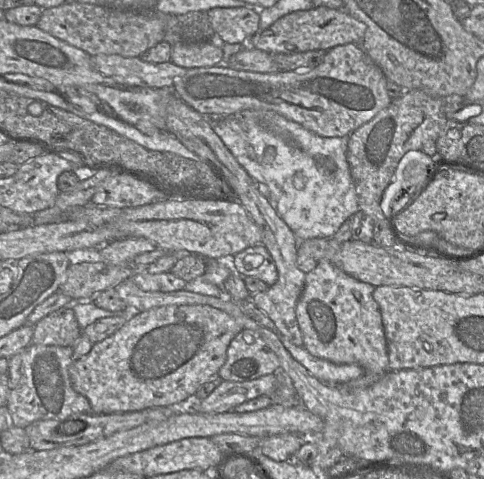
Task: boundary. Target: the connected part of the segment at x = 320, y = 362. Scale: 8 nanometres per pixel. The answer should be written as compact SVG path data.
M275 324L271 331L278 337L285 349L296 361L312 376L324 383L342 385L360 378L365 373L364 369L356 364L335 364L311 355L304 346L293 344L279 331Z

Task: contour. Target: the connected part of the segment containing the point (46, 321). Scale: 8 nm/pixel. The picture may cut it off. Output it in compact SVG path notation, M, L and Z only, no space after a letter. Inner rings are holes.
M66 305L42 318L34 326L32 343L72 347L81 334L72 305Z

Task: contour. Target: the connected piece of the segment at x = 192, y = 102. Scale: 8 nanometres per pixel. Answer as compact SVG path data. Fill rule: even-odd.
M350 43L332 48L318 66L303 71L258 73L234 70L227 65L190 68L175 78L173 89L185 103L207 117L230 116L247 109L270 110L319 136L342 137L352 134L390 105L392 99L386 84L387 78L382 70L361 47Z

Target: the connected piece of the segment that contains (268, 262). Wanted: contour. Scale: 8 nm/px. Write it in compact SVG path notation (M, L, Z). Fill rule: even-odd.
M262 243L233 255L232 270L242 277L256 277L268 286L273 285L278 278L273 258Z

